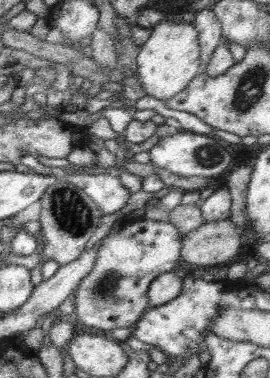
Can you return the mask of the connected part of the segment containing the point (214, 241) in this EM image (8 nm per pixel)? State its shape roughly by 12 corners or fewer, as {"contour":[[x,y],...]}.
{"contour":[[230,219],[207,221],[183,236],[181,257],[225,266],[243,244]]}

